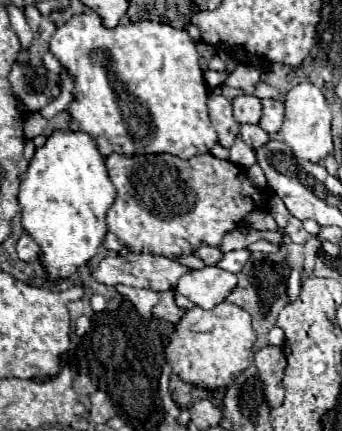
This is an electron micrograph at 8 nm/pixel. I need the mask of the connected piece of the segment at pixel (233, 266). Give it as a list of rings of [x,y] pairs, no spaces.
[[[236,250],[236,252],[226,252],[220,260],[218,260],[218,268],[222,268],[222,270],[228,270],[228,272],[232,272],[232,274],[238,274],[240,270],[242,270],[242,266],[246,264],[246,260],[248,260],[248,256],[250,256],[250,252],[248,250]]]

